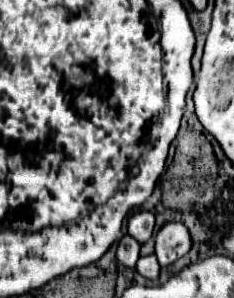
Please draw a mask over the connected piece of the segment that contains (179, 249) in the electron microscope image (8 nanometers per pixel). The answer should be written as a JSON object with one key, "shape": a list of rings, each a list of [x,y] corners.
{"shape":[[[166,223],[156,233],[156,257],[162,267],[172,265],[176,259],[186,255],[192,247],[190,233],[182,223]]]}

